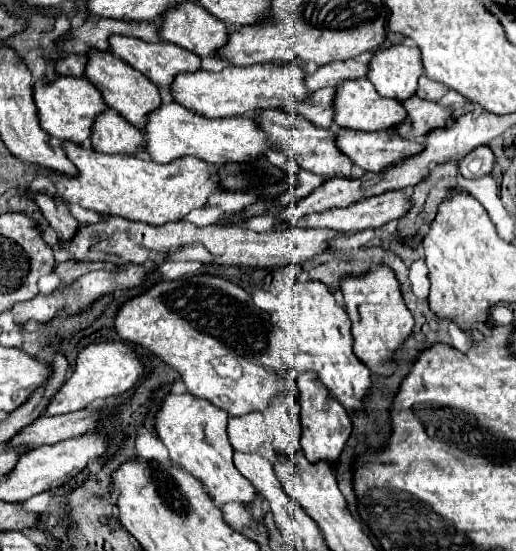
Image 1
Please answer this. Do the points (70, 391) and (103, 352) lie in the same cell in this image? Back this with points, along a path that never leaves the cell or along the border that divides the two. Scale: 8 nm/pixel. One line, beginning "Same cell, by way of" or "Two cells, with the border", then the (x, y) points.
Same cell, by way of (83, 370)

